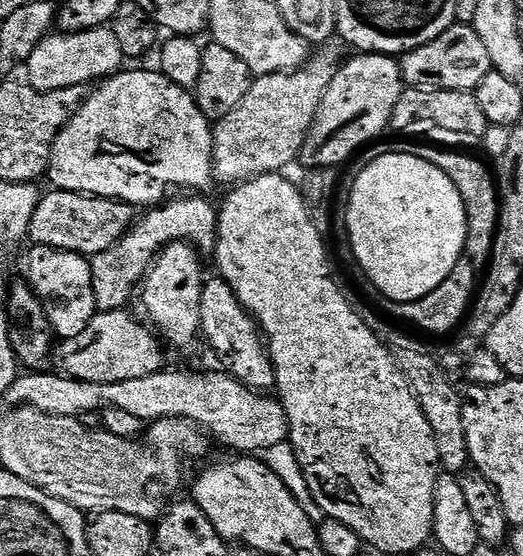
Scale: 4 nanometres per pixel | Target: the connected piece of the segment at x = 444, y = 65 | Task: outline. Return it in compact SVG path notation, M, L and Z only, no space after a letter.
M460 22L442 31L436 41L428 41L428 45L401 56L400 66L403 84L420 87L429 84L429 79L438 79L437 86L444 91L476 89L492 70L488 48L481 41L480 35L474 31L473 26Z

